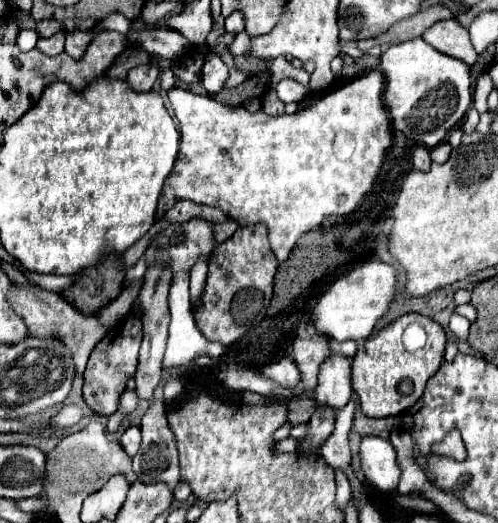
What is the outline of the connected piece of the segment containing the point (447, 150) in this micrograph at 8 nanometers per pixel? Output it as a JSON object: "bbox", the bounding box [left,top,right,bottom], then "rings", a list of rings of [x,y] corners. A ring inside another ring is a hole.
{"bbox":[431,143,451,163],"rings":[[[441,143],[441,147],[433,147],[431,149],[431,159],[435,163],[445,163],[451,155],[451,145],[449,143]]]}

